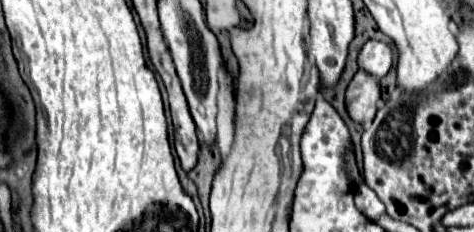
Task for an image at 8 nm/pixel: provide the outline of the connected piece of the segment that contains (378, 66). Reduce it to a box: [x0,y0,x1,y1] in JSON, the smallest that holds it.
[357,41,393,79]

